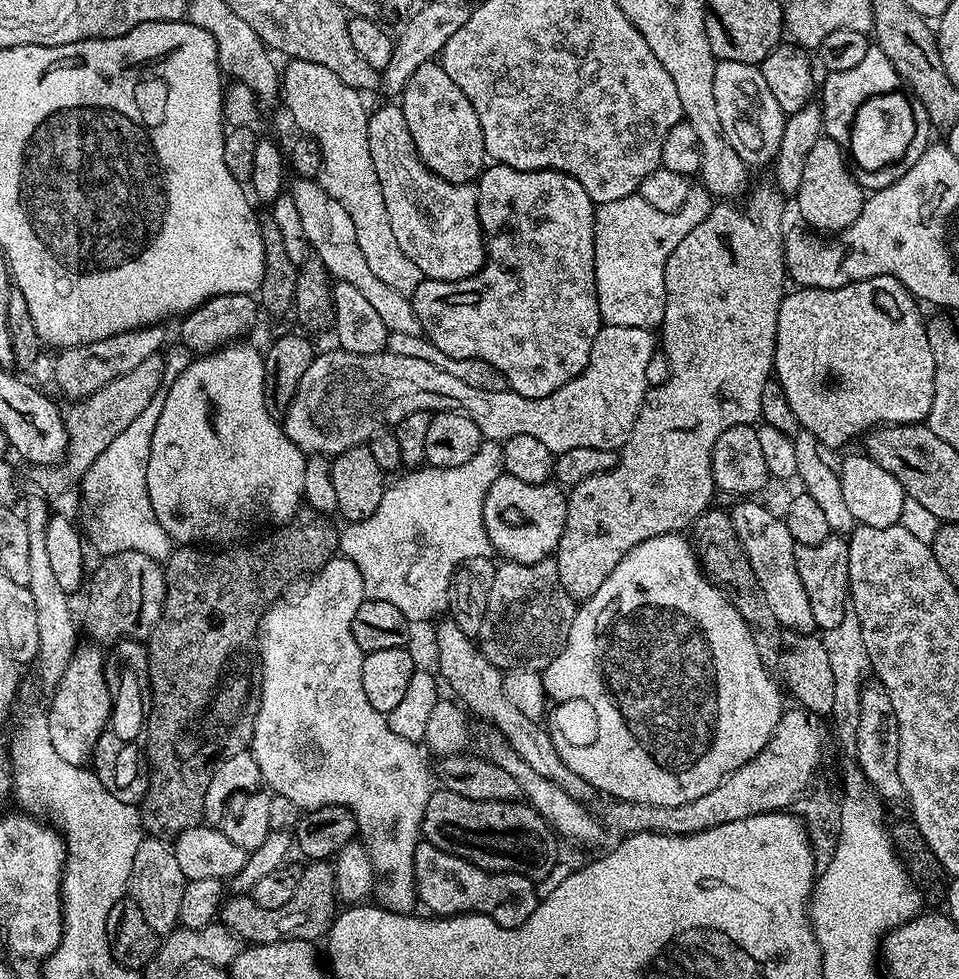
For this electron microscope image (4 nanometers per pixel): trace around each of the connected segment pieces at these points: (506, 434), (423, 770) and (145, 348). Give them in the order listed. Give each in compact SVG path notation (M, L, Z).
M638 326L601 327L598 338L594 338L594 350L590 350L590 362L566 386L554 390L546 398L526 398L517 392L505 390L474 390L474 386L466 386L466 382L446 374L444 368L434 366L434 362L426 362L422 358L406 358L402 354L394 354L387 350L374 354L354 354L343 350L324 352L313 355L310 366L306 366L306 374L302 374L302 382L298 382L298 390L290 402L290 406L282 414L282 427L298 446L298 450L312 458L335 458L351 448L367 445L372 435L381 431L389 420L392 426L400 424L415 412L464 412L478 426L485 441L503 442L514 438L514 434L531 434L539 438L553 454L574 450L578 446L594 446L594 450L618 450L630 438L630 430L634 430L634 422L638 418L638 410L644 401L644 393L648 391L646 366L649 365L653 352L657 351L658 340L653 329Z
M337 555L335 558L327 560L321 566L320 571L309 580L312 581L305 586L301 596L296 596L293 600L288 600L289 598L277 600L260 620L258 629L258 654L260 650L259 704L256 719L253 722L250 751L260 767L261 781L265 785L269 784L267 787L275 795L290 798L290 802L294 802L294 806L298 806L302 810L318 806L342 806L350 809L356 819L357 829L363 834L368 832L365 834L364 840L362 839L362 844L368 849L368 856L372 859L372 867L376 869L377 873L383 874L382 879L374 888L374 896L379 907L388 908L391 912L408 914L415 909L412 907L417 907L418 904L416 879L414 878L414 850L422 840L420 827L422 826L422 818L426 814L426 802L430 802L434 791L434 785L432 785L434 772L431 767L428 769L428 764L424 761L425 753L422 751L421 745L410 742L406 738L398 738L398 734L394 734L394 730L390 730L387 715L374 710L374 706L370 706L370 701L366 698L366 690L362 690L362 662L365 653L361 652L358 642L354 642L354 634L352 633L354 614L358 614L358 606L362 606L366 599L362 586L362 574L358 570L358 566L354 566L354 562L350 562L344 556Z
M149 326L135 328L122 334L114 334L102 338L98 342L79 344L77 348L66 348L59 353L56 364L60 367L60 388L69 396L69 401L75 402L97 392L114 378L122 374L130 374L134 366L146 362L146 358L157 355L164 344L163 327Z

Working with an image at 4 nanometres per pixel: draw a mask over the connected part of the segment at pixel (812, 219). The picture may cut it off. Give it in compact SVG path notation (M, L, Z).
M820 135L818 142L814 142L810 149L810 154L806 154L802 183L794 197L801 218L808 223L805 225L820 234L839 234L862 214L865 199L865 189L857 182L844 149L829 136Z

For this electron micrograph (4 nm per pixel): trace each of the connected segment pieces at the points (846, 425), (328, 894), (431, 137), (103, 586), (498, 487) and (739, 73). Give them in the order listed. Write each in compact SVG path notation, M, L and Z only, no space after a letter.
M875 276L847 284L841 288L797 287L792 291L785 295L778 310L778 330L776 331L772 371L776 383L780 385L780 392L784 395L784 400L794 414L794 418L798 418L800 425L806 430L810 430L810 434L814 434L816 441L825 449L840 448L843 444L850 443L855 436L857 438L863 437L874 428L894 424L919 424L927 421L930 406L934 402L934 374L936 373L934 350L930 350L928 325L925 317L920 317L921 305L916 297L908 293L906 286L902 286L902 282L898 278Z
M312 862L301 871L298 890L294 890L294 898L286 902L279 910L266 910L254 903L251 895L233 895L223 901L218 913L222 923L249 945L273 944L279 940L306 940L316 942L323 937L332 921L338 915L338 897L336 894L336 874L333 865L328 862Z
M439 62L418 66L404 87L402 107L410 138L422 162L435 176L451 184L472 184L486 167L482 126L470 98L458 90Z
M119 552L113 556L104 556L96 569L91 569L86 584L88 605L82 612L82 624L88 627L93 641L108 646L117 640L134 639L147 641L154 630L158 618L164 609L163 567L146 554L137 552Z
M502 474L483 498L482 518L493 553L513 564L533 564L549 559L555 553L566 526L568 497L555 483L531 484Z
M719 61L714 70L714 98L718 102L718 118L722 122L724 137L730 142L730 146L734 146L738 158L742 158L744 163L749 166L771 165L778 154L778 146L782 146L786 113L778 106L774 94L770 94L770 90L766 86L766 78L762 78L759 67L746 62Z

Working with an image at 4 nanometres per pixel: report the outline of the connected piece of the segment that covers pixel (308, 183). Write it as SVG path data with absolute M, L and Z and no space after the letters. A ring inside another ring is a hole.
M296 178L293 181L293 184L292 181L290 184L290 193L298 206L309 249L325 264L331 279L336 282L350 282L350 286L355 286L369 300L370 306L374 306L374 310L382 317L382 322L386 322L389 332L421 334L420 323L412 309L411 299L398 294L398 290L390 290L386 282L378 282L378 278L374 278L374 270L370 270L362 254L362 246L358 246L354 218L350 218L342 202L330 198L324 187L315 179Z

